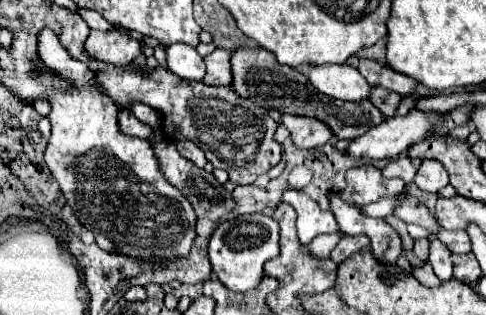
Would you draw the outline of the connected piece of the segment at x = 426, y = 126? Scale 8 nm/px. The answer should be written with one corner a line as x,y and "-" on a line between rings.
411,109
405,117
391,117
387,121
383,121
383,125
377,125
375,129
369,129
363,137
357,137
349,143
345,155
351,159
371,159
371,161
379,161
379,159
393,159
397,155
401,155
403,151
407,151
407,147
411,147
413,143
417,143
419,139
423,139
429,131
435,129
435,125
443,119
443,115
437,113
423,113
419,109

